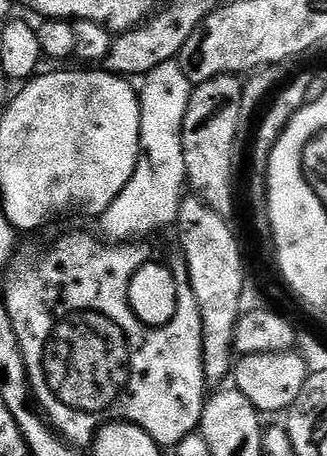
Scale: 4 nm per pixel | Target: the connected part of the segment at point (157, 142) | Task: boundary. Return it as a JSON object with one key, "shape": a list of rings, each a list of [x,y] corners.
{"shape":[[[176,61],[154,67],[154,71],[143,78],[141,85],[144,86],[138,89],[140,158],[122,195],[118,195],[118,199],[114,199],[114,203],[110,203],[110,207],[98,218],[99,232],[112,243],[131,242],[141,236],[139,233],[152,233],[163,225],[175,226],[180,205],[186,196],[188,172],[182,151],[182,123],[192,101],[194,85]]]}

